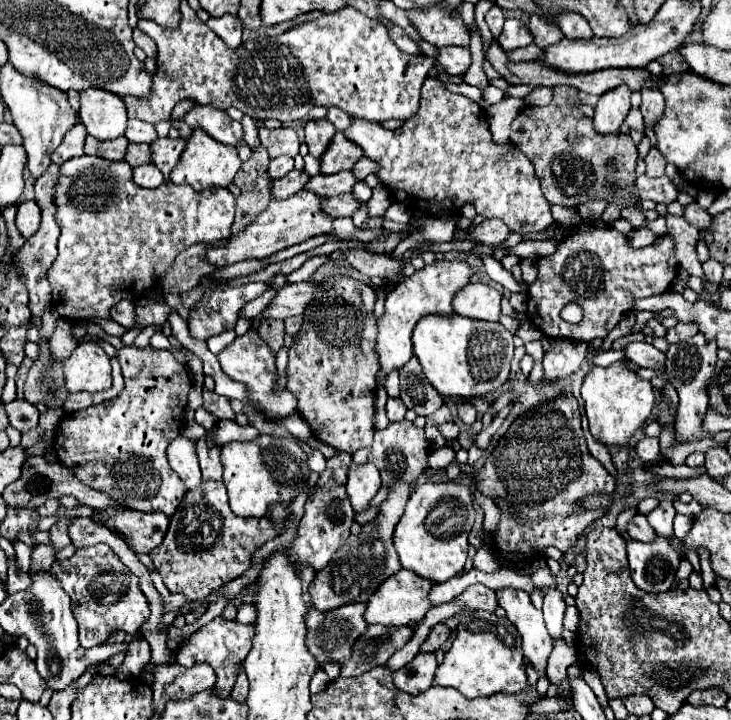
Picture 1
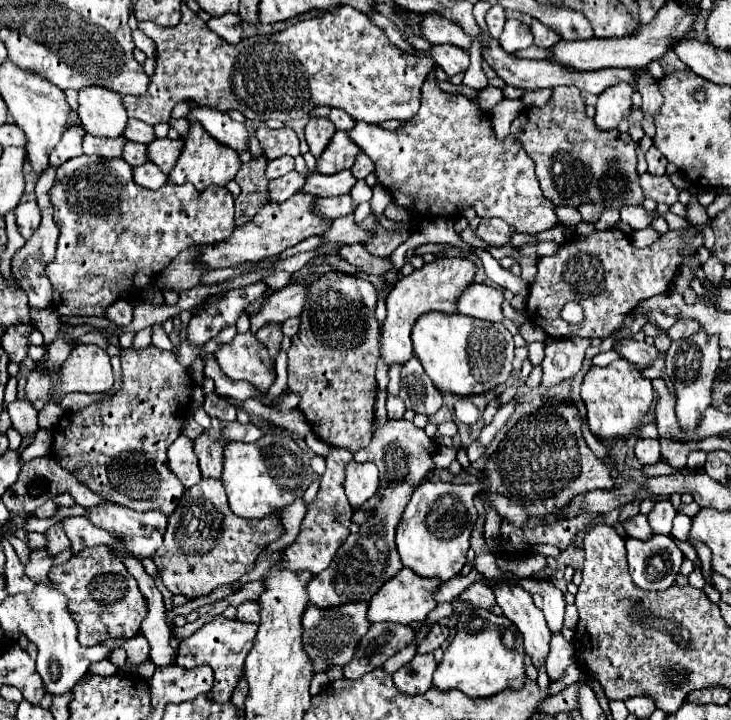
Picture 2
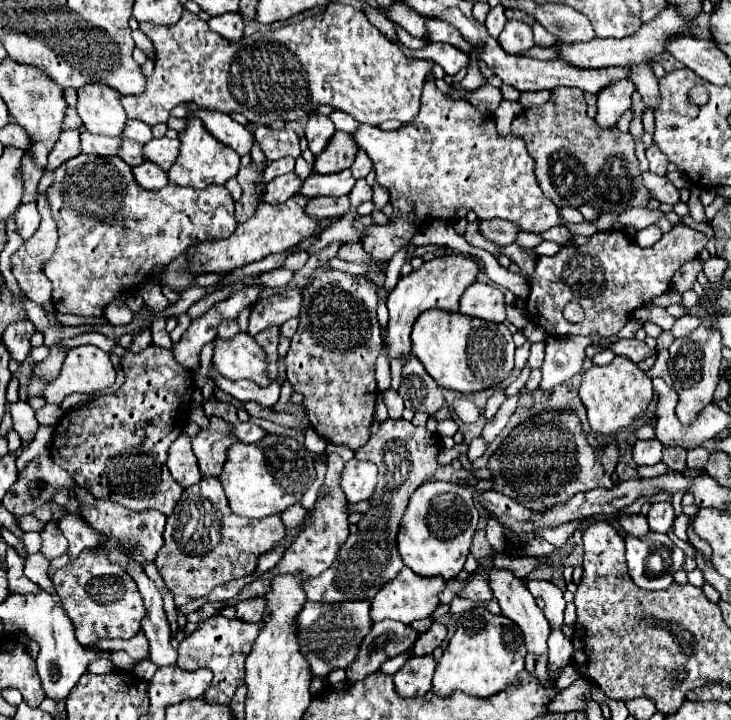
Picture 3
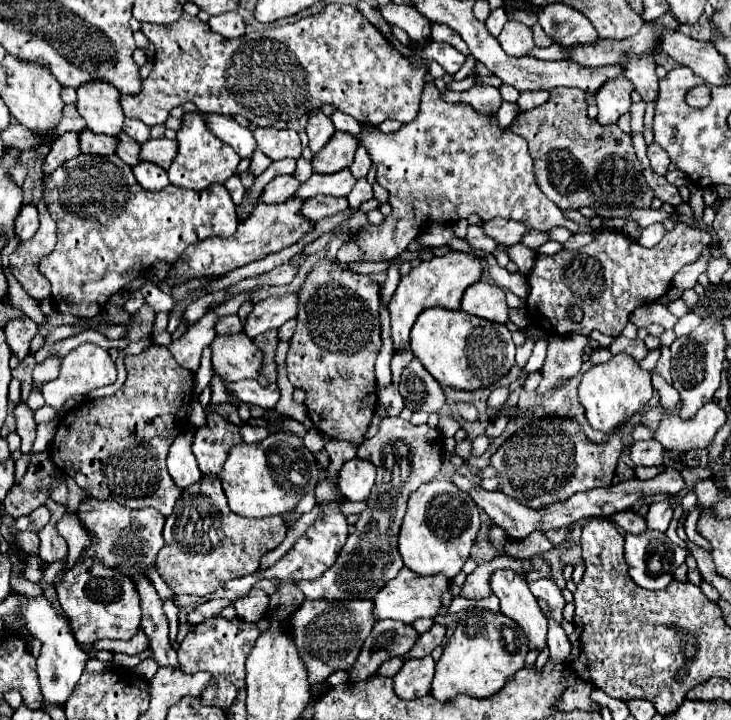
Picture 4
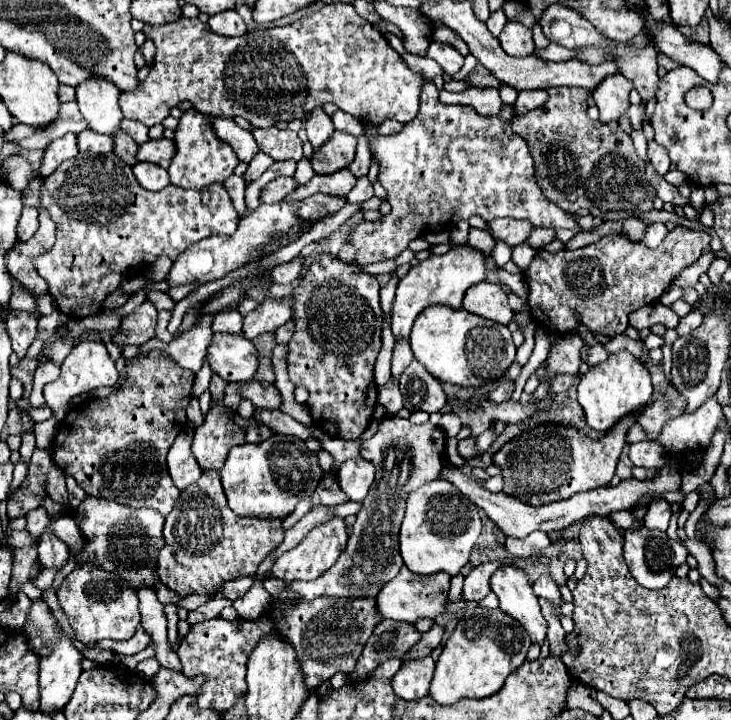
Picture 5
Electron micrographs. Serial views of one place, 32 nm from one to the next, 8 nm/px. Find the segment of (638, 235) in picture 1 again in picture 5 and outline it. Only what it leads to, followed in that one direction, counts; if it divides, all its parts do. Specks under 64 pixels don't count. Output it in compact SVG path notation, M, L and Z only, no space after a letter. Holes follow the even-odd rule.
M656 222L656 224L652 224L652 226L648 228L648 232L646 232L646 236L644 236L642 244L646 244L648 248L656 248L656 246L666 238L666 234L668 234L666 224Z

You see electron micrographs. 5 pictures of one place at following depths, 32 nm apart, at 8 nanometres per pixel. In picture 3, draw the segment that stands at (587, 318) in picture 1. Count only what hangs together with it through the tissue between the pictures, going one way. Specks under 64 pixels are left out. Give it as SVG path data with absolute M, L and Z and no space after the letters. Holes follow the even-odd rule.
M676 224L652 248L636 246L618 230L596 232L584 246L562 248L554 256L538 256L536 270L530 278L526 316L550 336L590 336L592 332L598 332L600 336L616 336L636 308L670 290L672 276L682 264L696 260L706 242L708 236L704 232L692 230L686 224ZM568 302L578 302L582 306L584 320L580 324L570 324L564 318L562 312Z

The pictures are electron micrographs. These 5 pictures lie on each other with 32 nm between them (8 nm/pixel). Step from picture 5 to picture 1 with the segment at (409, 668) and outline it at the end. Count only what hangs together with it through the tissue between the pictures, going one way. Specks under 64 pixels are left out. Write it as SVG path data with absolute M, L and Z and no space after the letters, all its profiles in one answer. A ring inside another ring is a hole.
M416 654L416 658L404 668L394 672L394 684L398 690L408 694L426 692L434 682L434 672L438 664L434 654Z

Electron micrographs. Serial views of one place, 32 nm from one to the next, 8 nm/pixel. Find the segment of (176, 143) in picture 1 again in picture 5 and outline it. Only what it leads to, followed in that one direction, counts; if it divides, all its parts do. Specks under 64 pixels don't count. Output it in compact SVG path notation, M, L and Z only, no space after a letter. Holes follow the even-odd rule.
M166 138L148 140L148 142L138 146L136 160L138 162L152 162L152 164L158 164L162 168L168 168L174 152L176 152L176 146L172 140L166 140Z

